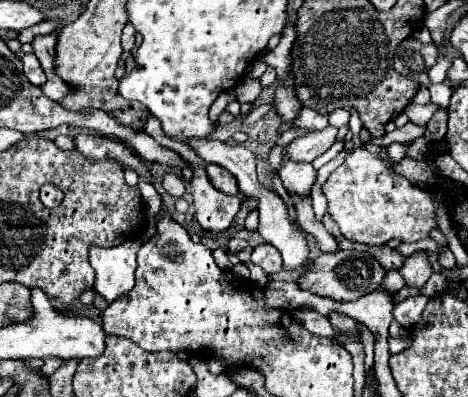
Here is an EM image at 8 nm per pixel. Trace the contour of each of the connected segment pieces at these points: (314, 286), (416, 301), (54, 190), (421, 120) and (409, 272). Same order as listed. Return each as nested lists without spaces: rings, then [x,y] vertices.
[[[335,251],[335,253],[323,253],[319,255],[307,271],[299,277],[299,285],[315,295],[331,297],[335,301],[355,301],[373,289],[379,287],[387,271],[381,267],[381,263],[367,251]]]
[[[415,295],[415,297],[407,297],[399,305],[395,305],[395,309],[393,309],[395,321],[401,327],[411,329],[419,321],[419,317],[421,317],[421,313],[425,309],[425,301],[429,301],[425,295]]]
[[[45,184],[40,189],[41,202],[47,208],[50,209],[57,208],[60,205],[63,197],[64,197],[63,191],[61,191],[61,189],[54,185]]]
[[[429,103],[429,105],[409,105],[407,109],[405,109],[405,115],[411,119],[411,121],[415,121],[415,123],[419,123],[419,125],[427,125],[427,121],[431,119],[431,115],[437,111],[439,107],[437,105],[433,105],[433,103]]]
[[[417,251],[415,255],[411,255],[411,257],[405,259],[405,263],[403,263],[403,267],[399,269],[399,273],[401,273],[401,277],[405,279],[405,285],[407,285],[407,287],[417,287],[417,289],[421,289],[421,287],[425,285],[425,281],[431,277],[433,269],[431,269],[431,265],[429,265],[429,261],[427,261],[425,251]]]

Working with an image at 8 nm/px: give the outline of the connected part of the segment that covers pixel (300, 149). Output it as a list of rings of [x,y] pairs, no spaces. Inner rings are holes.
[[[327,127],[323,131],[305,133],[303,137],[297,137],[297,139],[293,139],[287,145],[275,145],[271,149],[269,157],[267,157],[267,163],[275,171],[281,169],[281,165],[285,161],[311,163],[315,157],[325,153],[335,143],[335,135],[337,135],[337,129],[335,127]]]

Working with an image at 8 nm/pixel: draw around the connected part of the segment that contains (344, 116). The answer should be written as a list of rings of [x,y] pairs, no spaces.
[[[337,109],[328,115],[328,123],[338,129],[349,123],[350,113],[345,109]]]

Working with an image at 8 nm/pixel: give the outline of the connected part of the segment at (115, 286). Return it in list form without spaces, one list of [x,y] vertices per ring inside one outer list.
[[[139,239],[115,247],[89,247],[89,263],[95,269],[95,291],[109,303],[135,285],[135,257],[141,247]]]

